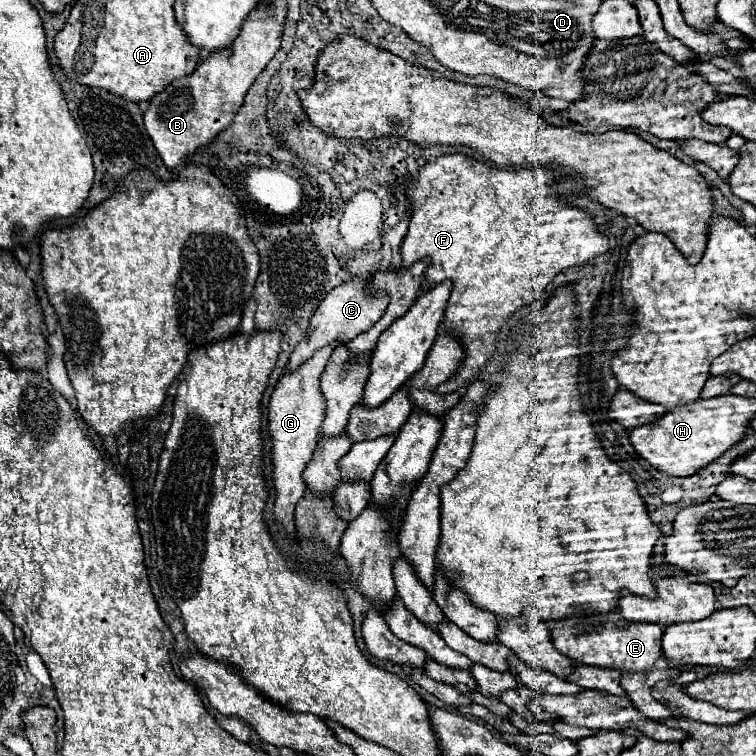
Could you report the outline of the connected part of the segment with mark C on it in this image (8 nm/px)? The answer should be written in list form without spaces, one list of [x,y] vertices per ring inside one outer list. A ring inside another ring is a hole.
[[[350,279],[344,285],[336,287],[322,301],[320,311],[316,311],[314,317],[312,317],[312,323],[308,327],[306,339],[300,341],[298,347],[292,351],[292,357],[290,357],[284,373],[294,373],[304,361],[308,361],[316,351],[320,351],[326,345],[336,347],[336,345],[344,345],[344,343],[352,341],[358,333],[370,329],[380,319],[380,315],[384,313],[386,305],[388,305],[388,297],[384,297],[384,295],[368,297],[366,295],[366,283],[368,283],[368,279]]]

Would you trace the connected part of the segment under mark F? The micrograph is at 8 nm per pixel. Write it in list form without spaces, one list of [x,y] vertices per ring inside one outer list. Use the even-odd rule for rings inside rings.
[[[462,153],[440,155],[420,168],[418,181],[408,191],[410,225],[400,247],[400,269],[408,269],[412,263],[430,257],[430,265],[424,273],[424,287],[430,289],[446,279],[452,281],[454,287],[442,317],[442,331],[450,337],[458,337],[464,349],[464,361],[458,371],[438,385],[434,389],[436,393],[452,393],[470,381],[494,353],[496,333],[504,321],[516,309],[538,299],[560,271],[586,263],[608,249],[608,239],[596,231],[592,215],[566,205],[554,195],[550,185],[556,179],[558,175],[548,169],[502,169]]]

